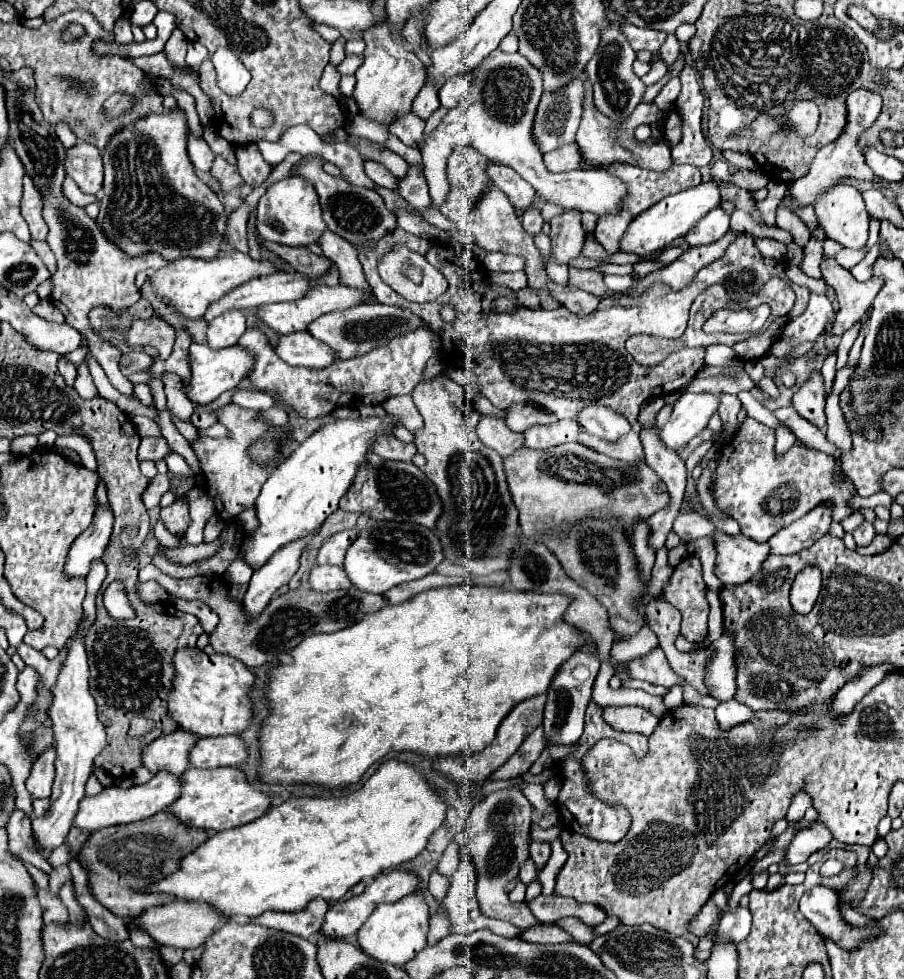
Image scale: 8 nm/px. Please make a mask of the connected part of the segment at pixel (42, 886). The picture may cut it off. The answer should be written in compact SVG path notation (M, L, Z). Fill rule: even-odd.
M23 862L23 864L25 864L25 868L31 872L31 878L33 878L35 886L37 886L39 890L49 890L49 874L43 872L43 870L39 870L39 868L35 868L35 866L29 864L29 862Z

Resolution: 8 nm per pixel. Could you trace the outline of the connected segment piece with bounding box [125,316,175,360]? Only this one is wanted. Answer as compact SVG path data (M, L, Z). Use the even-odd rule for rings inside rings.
M153 316L151 320L137 320L133 322L133 328L125 332L125 340L131 346L155 346L159 350L159 358L165 360L175 342L175 330L165 324L161 318Z

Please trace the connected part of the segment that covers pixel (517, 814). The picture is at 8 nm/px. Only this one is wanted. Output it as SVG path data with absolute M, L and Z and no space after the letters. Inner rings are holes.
M519 788L499 790L483 798L473 806L467 816L463 832L457 836L459 844L471 850L471 858L477 864L477 900L481 912L489 918L507 920L521 930L541 924L527 906L513 906L505 894L505 884L519 874L519 864L529 858L529 824L531 824L531 804L521 794Z

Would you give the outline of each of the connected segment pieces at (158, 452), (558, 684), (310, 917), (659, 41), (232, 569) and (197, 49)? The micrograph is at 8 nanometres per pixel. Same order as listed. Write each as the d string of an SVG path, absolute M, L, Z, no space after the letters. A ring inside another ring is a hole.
M141 438L139 446L139 462L143 460L163 460L163 456L169 452L169 444L163 438Z
M575 652L553 676L553 684L547 690L547 704L545 704L545 736L547 736L547 746L553 744L575 744L581 738L583 732L583 718L585 718L585 708L591 698L591 688L595 682L595 676L599 672L599 658L589 652Z
M316 898L313 900L313 904L309 904L309 908L305 912L297 912L297 914L265 912L265 916L259 916L259 920L253 920L253 922L313 940L317 936L317 932L321 930L327 910L329 910L329 904L322 898Z
M625 24L623 32L627 34L627 40L636 51L647 50L649 52L659 52L659 48L665 42L665 32L657 32L651 28L639 28L633 24Z
M235 560L235 562L229 566L227 574L229 574L229 578L231 578L233 582L247 584L247 582L251 580L251 574L253 574L253 570L251 570L251 568L245 568L245 564L241 564L239 560Z
M189 42L187 64L189 64L191 68L199 68L201 62L207 60L207 58L209 58L209 52L207 52L207 48L205 48L203 44L199 44L199 42Z

